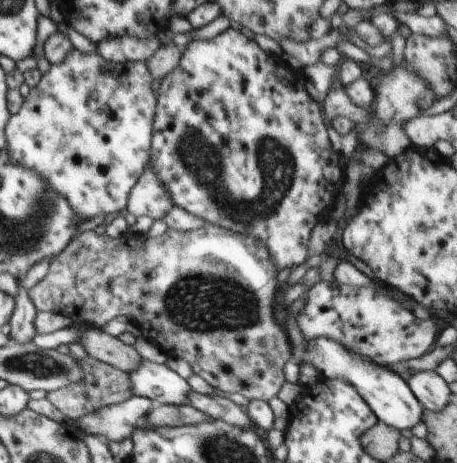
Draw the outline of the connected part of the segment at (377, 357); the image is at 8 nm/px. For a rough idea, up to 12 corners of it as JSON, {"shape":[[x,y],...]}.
{"shape":[[335,279],[296,325],[388,367],[423,357],[438,327],[411,299]]}

